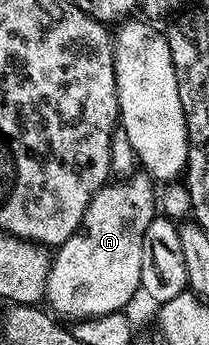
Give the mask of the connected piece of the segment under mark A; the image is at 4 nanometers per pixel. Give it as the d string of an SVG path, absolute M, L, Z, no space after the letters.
M147 174L105 184L86 206L82 230L55 249L48 271L46 304L61 321L79 322L118 312L127 309L136 292L138 296L142 238L146 226L158 216L158 192L152 187L154 181Z

